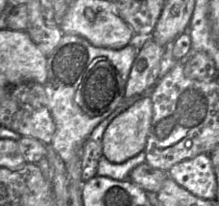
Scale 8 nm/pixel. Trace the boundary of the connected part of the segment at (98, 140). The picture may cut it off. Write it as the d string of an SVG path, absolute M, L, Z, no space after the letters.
M142 95L124 100L109 117L97 125L84 143L82 147L82 180L84 182L87 182L97 175L98 163L103 155L103 135L105 130L116 116L119 116L122 112L128 109L141 96Z

